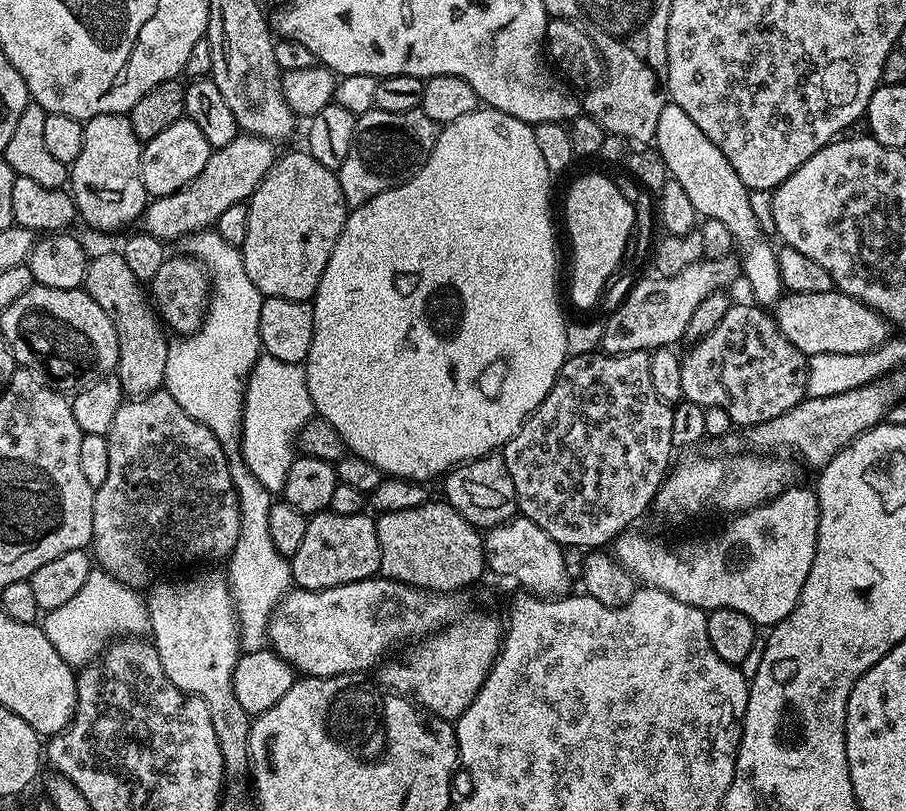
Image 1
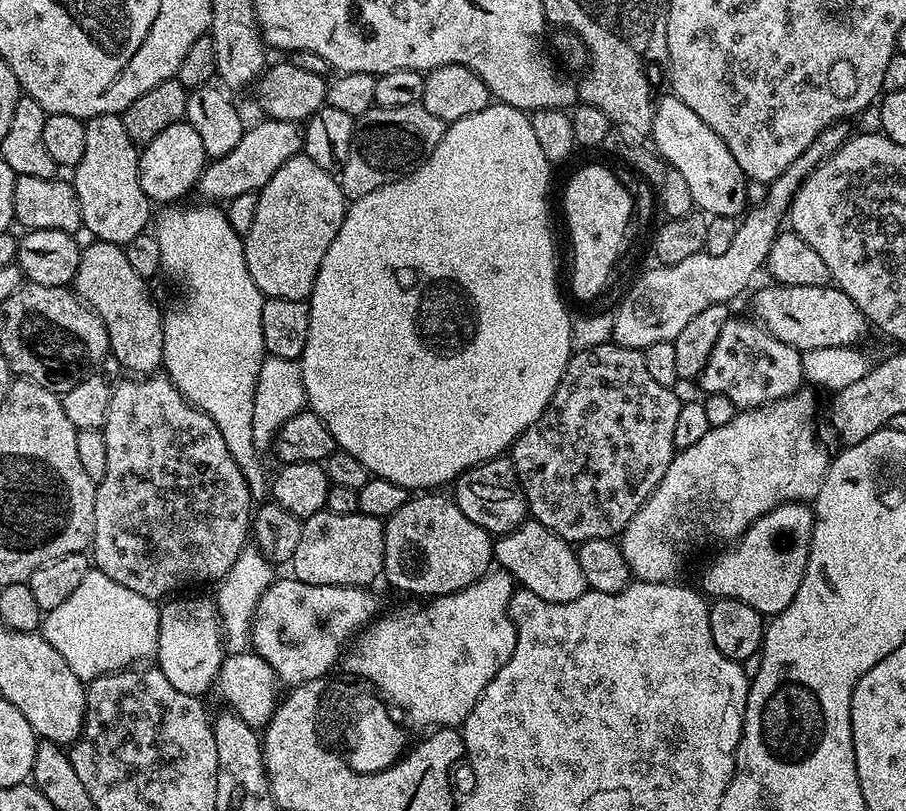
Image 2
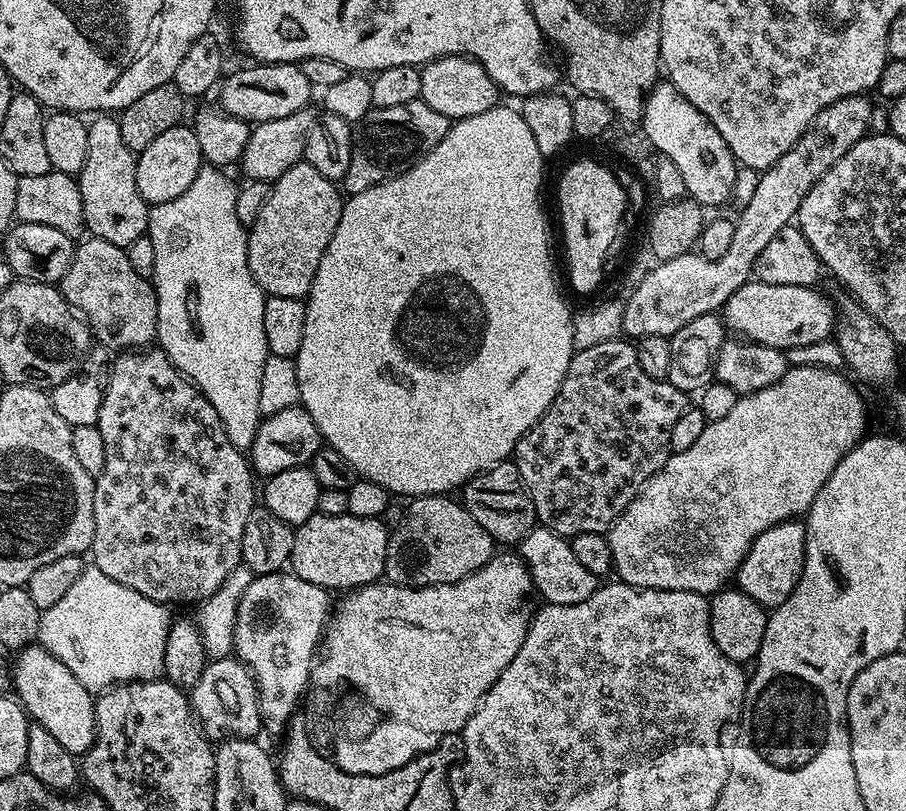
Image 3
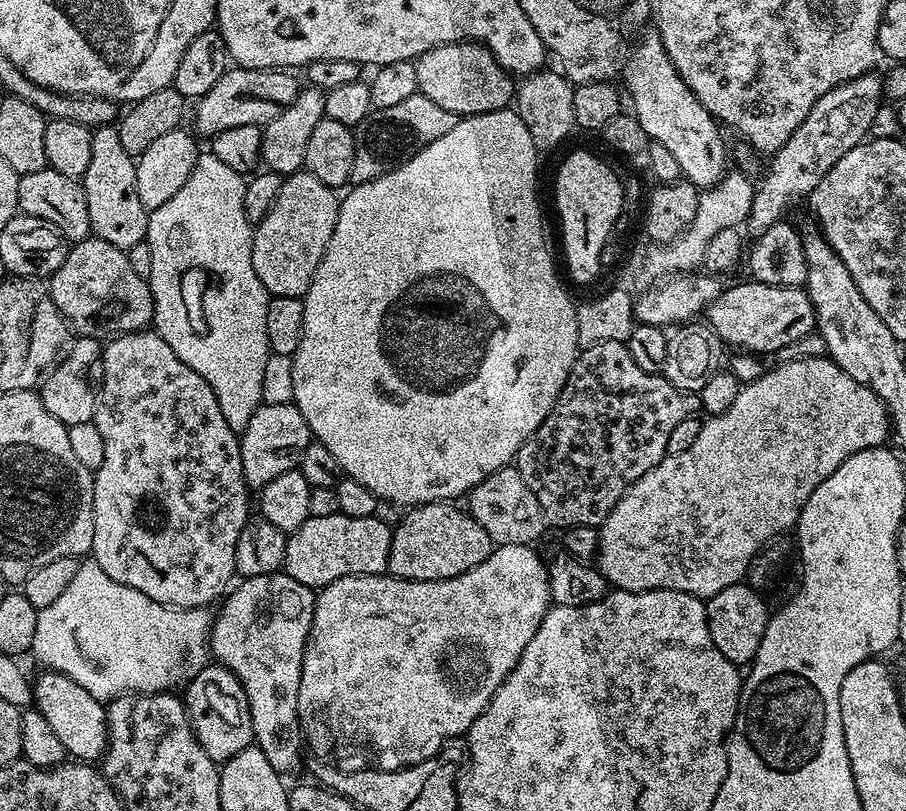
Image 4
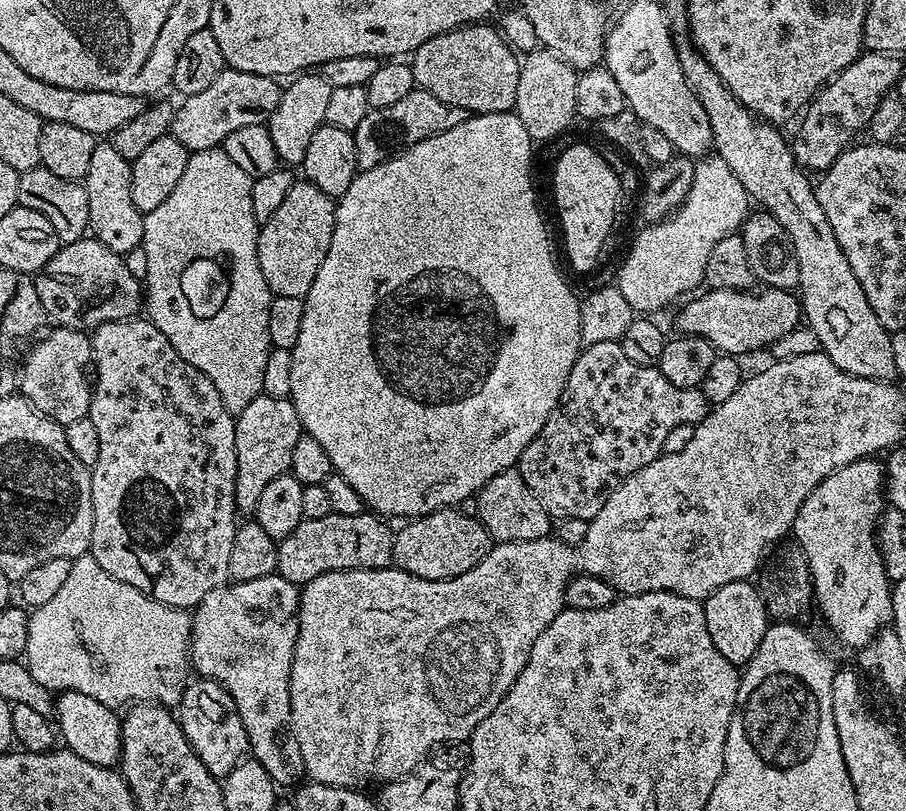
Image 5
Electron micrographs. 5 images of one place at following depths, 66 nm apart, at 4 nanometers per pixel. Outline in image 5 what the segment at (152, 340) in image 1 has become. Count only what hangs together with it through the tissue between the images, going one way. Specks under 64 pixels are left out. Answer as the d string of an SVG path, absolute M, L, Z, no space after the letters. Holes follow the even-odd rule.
M95 238L61 244L34 279L45 317L53 316L62 328L88 332L106 322L133 319L142 308L142 281L130 274L121 253Z

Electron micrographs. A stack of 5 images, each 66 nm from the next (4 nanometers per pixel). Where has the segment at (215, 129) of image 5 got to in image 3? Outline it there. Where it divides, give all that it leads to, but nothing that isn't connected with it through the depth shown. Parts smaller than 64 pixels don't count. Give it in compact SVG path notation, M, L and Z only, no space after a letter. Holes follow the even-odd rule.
M256 62L251 66L253 68L240 68L237 72L230 74L228 72L219 85L218 93L220 92L220 101L218 101L218 104L227 116L261 124L274 118L287 118L289 114L298 114L298 110L307 108L313 103L311 101L312 95L314 95L312 83L306 79L306 74L302 74L299 63L261 64Z

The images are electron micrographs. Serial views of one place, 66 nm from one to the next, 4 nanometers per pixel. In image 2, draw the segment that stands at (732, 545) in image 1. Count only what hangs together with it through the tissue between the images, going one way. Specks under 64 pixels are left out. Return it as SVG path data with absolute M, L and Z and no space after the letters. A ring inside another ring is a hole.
M793 502L758 518L734 546L721 551L724 553L705 570L703 591L712 598L746 602L746 606L754 606L765 618L784 612L794 602L798 586L802 586L810 554L813 515L807 503Z

